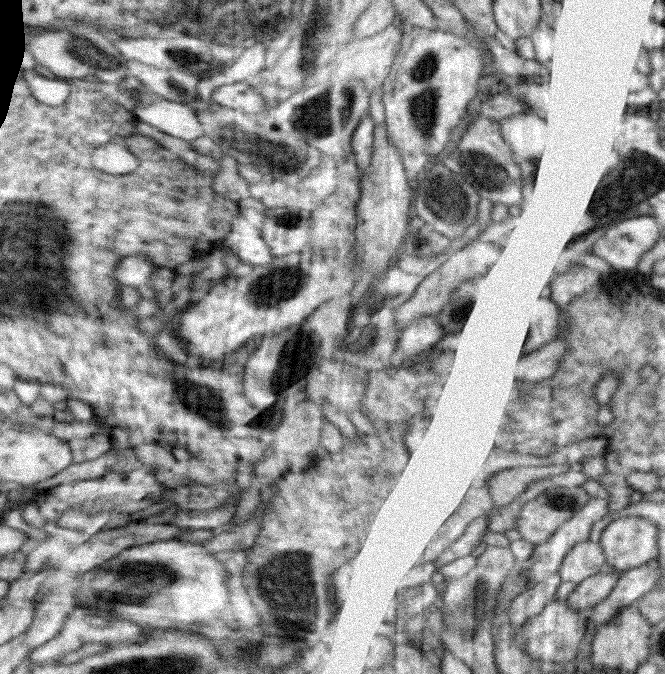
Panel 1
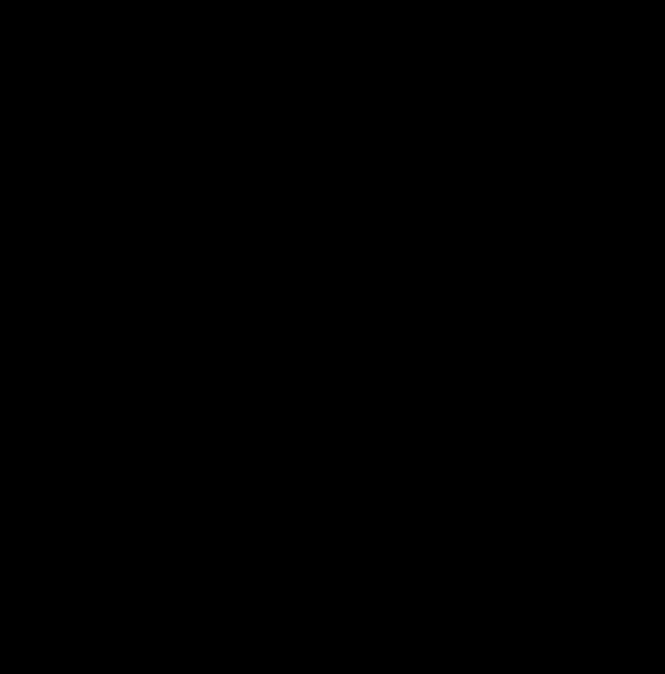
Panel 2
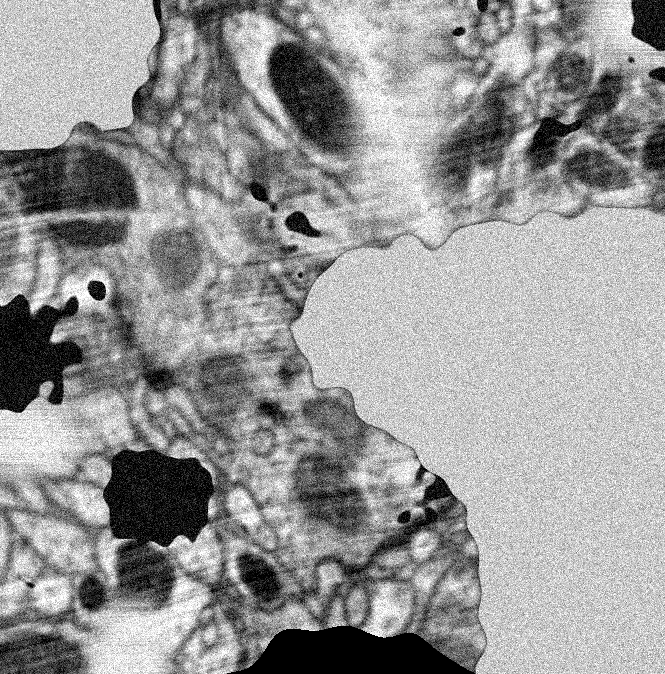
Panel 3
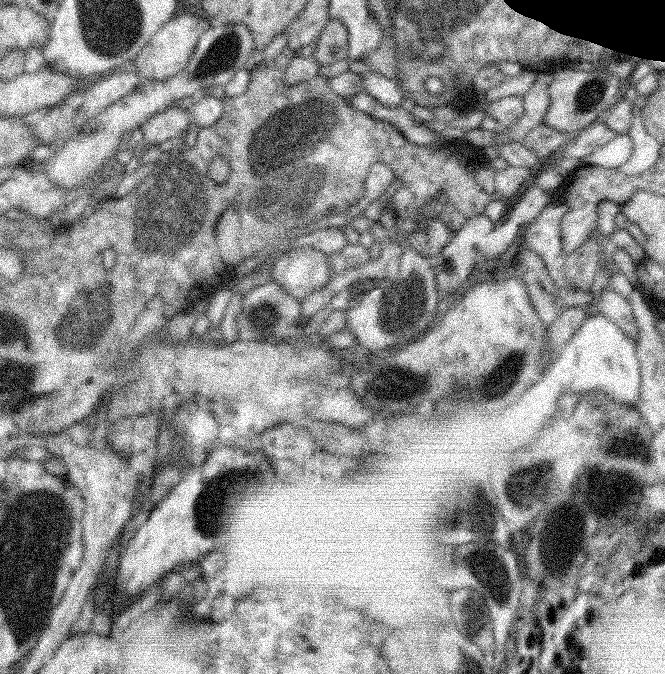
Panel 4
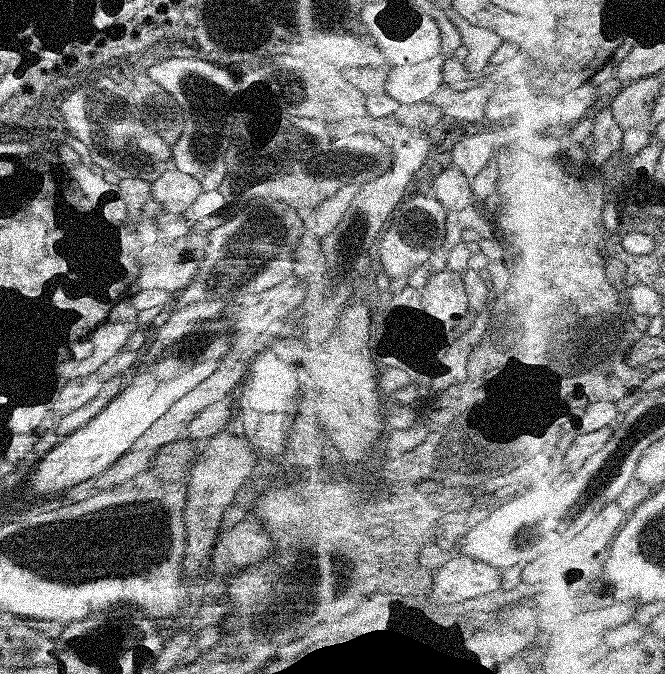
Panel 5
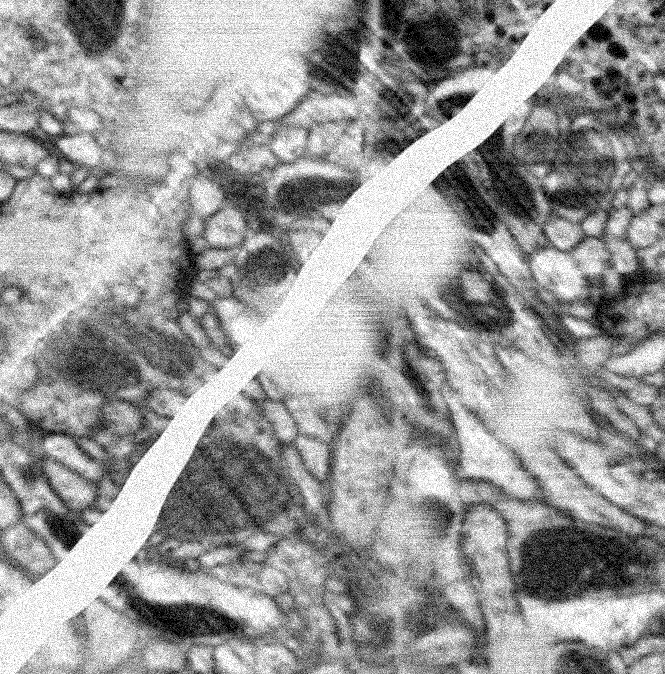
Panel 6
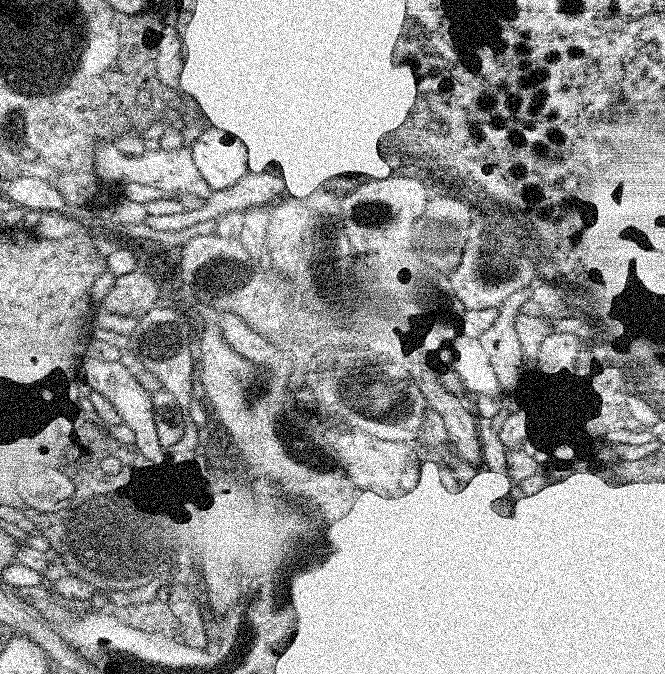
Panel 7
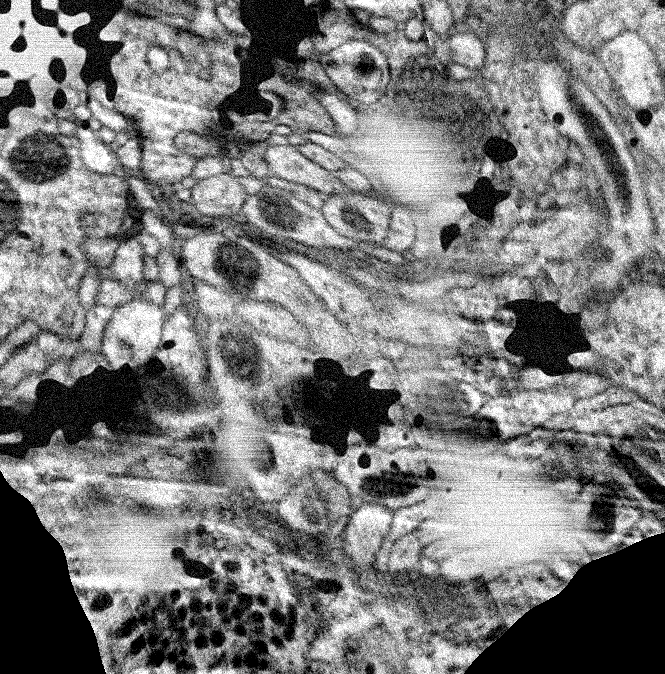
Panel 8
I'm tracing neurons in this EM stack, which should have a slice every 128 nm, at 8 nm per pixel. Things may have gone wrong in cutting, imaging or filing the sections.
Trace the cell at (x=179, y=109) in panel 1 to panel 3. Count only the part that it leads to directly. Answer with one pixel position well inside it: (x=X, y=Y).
(x=511, y=54)

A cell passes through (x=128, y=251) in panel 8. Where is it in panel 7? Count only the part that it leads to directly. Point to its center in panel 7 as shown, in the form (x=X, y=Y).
(x=167, y=170)

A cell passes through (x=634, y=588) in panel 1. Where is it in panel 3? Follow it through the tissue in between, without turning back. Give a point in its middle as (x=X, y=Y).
(x=92, y=506)

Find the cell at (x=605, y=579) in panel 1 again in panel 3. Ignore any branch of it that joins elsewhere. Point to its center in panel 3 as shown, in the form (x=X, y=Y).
(x=98, y=469)

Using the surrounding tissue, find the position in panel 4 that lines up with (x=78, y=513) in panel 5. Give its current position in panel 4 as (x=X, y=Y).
(x=64, y=567)

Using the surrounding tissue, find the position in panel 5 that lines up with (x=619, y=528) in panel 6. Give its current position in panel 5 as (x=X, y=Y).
(x=71, y=512)

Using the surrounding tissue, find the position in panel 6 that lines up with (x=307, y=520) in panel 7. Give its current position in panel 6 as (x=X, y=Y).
(x=439, y=492)

